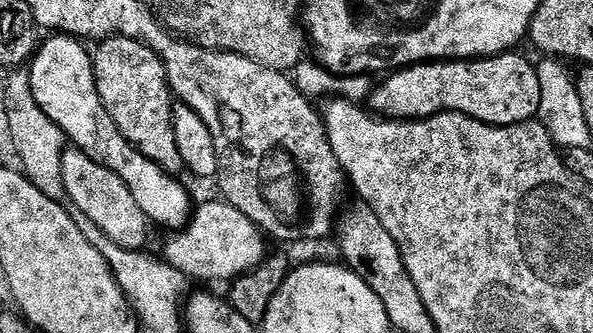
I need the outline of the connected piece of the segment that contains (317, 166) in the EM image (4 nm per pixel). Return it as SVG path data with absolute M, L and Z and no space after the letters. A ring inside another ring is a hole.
M161 19L154 23L154 44L149 47L152 51L159 56L162 60L164 67L166 68L166 76L169 80L170 91L173 93L175 97L179 100L182 99L181 102L185 107L192 109L196 115L204 122L204 126L208 126L208 130L210 131L210 137L214 139L214 154L216 157L217 167L220 169L222 167L222 192L224 195L225 203L231 204L232 206L236 206L239 208L246 217L253 224L257 224L259 228L262 229L263 233L269 234L272 230L272 216L264 216L262 212L264 212L264 206L262 206L262 202L260 202L260 198L258 196L266 196L268 194L268 174L272 172L272 166L274 166L274 162L278 162L280 158L282 158L282 144L284 146L288 146L300 160L302 160L302 164L304 164L304 168L306 168L306 172L308 172L308 176L310 176L310 184L312 184L312 190L314 190L314 202L318 204L318 216L314 216L316 220L314 220L314 224L310 226L310 234L312 234L312 242L322 242L326 235L333 233L336 228L336 222L328 222L328 220L332 219L332 212L338 212L334 209L334 204L336 204L336 200L332 200L334 198L334 186L340 182L340 178L348 178L346 173L343 172L342 167L340 166L340 162L336 161L335 164L332 164L332 160L330 160L330 156L328 156L328 150L334 150L334 148L326 148L327 142L329 142L332 138L324 138L324 134L328 131L327 125L322 123L320 117L318 117L318 112L313 108L311 101L306 99L304 94L300 92L300 90L296 90L293 86L292 82L289 81L287 73L277 72L274 69L268 69L259 67L259 64L256 61L249 60L247 57L242 57L240 54L230 53L230 52L216 52L210 51L208 49L199 48L197 45L189 42L186 39L175 38L171 31L162 23ZM234 72L246 72L242 76L242 80L238 80L234 84ZM316 146L320 146L320 154L324 154L324 156L320 156L320 160L314 156L316 152L312 152L312 150L316 150Z

